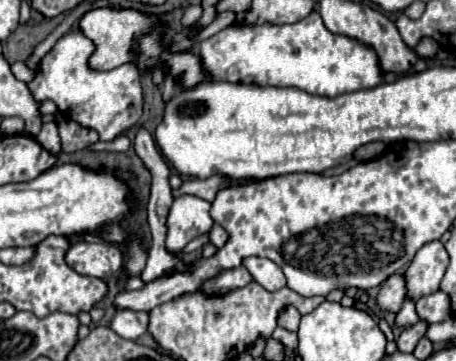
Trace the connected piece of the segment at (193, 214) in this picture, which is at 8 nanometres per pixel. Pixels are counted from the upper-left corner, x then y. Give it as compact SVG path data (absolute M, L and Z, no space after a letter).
M179 196L175 198L169 218L167 218L167 248L171 252L179 252L193 238L207 234L213 226L213 218L209 216L211 204L197 196Z

